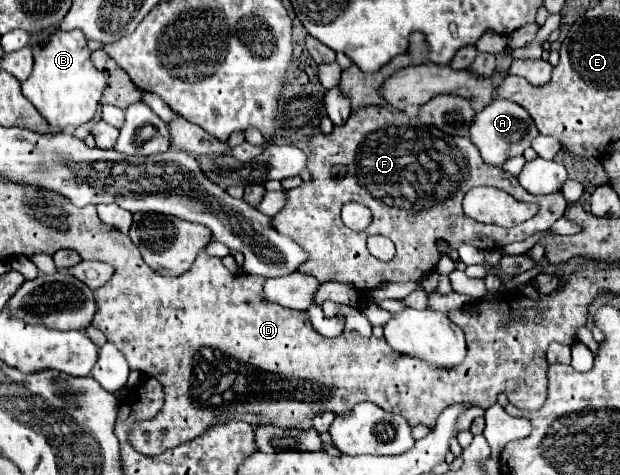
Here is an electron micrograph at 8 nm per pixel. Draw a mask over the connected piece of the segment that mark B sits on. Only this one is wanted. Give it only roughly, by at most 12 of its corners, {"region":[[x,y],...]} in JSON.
{"region":[[80,30],[32,46],[22,94],[64,130],[104,90]]}

